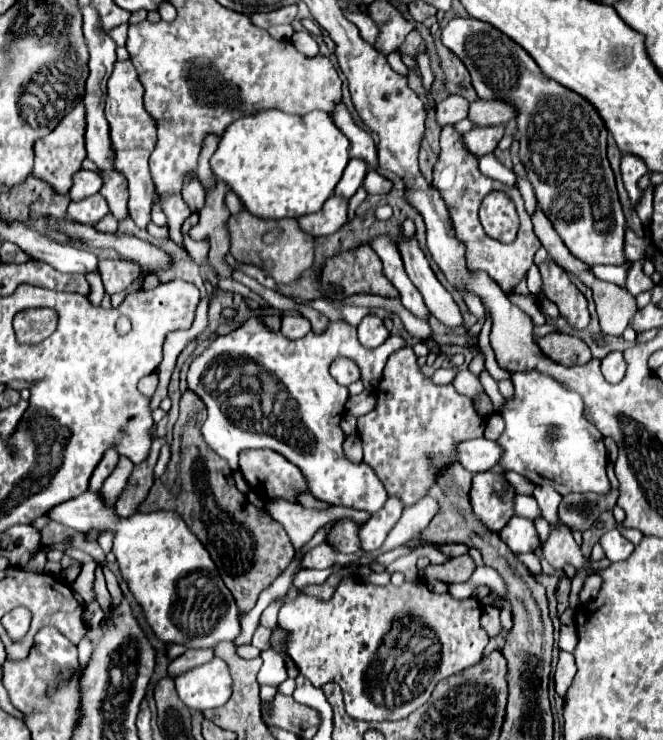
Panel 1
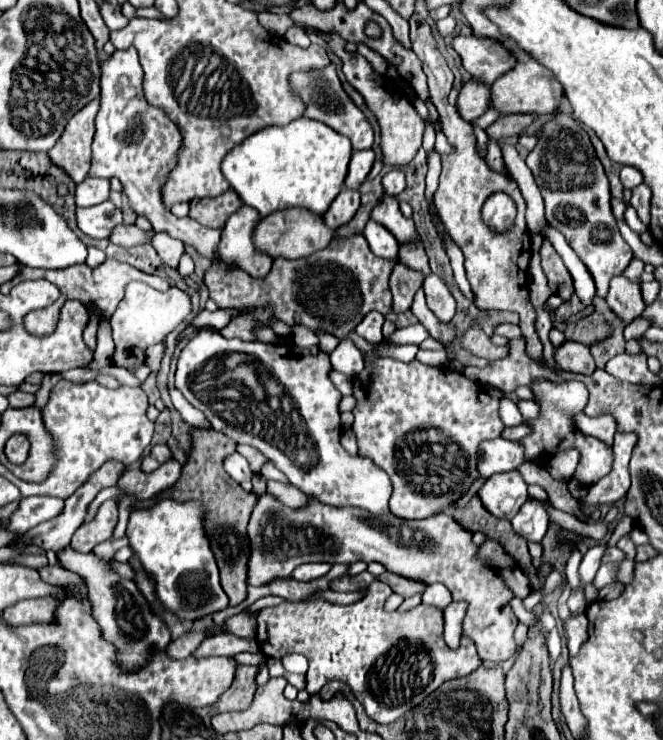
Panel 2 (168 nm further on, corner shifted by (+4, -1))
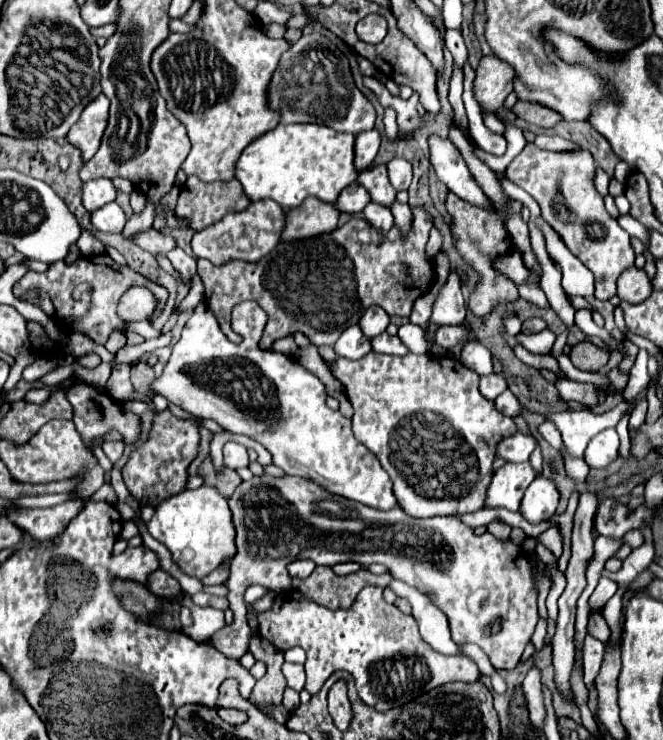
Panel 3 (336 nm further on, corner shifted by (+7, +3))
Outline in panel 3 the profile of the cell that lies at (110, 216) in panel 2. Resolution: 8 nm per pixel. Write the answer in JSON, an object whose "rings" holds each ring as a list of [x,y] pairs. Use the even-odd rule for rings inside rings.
{"rings":[[[107,203],[99,211],[91,213],[91,221],[97,229],[107,233],[121,233],[125,227],[125,213],[117,203]]]}

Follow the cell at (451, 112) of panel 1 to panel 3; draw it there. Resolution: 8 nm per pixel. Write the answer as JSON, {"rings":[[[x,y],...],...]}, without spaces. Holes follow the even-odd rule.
{"rings":[[[495,55],[483,57],[475,77],[475,97],[481,109],[501,109],[505,97],[513,91],[513,77],[515,71],[507,61],[497,59]]]}

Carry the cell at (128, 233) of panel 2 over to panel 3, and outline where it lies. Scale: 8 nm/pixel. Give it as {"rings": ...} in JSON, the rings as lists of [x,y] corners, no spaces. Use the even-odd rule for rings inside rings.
{"rings":[[[153,227],[149,231],[145,231],[145,233],[139,233],[133,241],[135,241],[135,245],[143,247],[145,251],[149,251],[153,255],[165,255],[167,251],[173,251],[177,247],[175,239],[169,233],[157,231]]]}

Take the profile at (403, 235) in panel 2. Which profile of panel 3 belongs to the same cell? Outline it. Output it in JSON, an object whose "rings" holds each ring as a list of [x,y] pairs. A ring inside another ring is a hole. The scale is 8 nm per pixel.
{"rings":[[[371,165],[367,169],[363,169],[357,177],[357,181],[367,187],[367,191],[371,193],[371,201],[375,203],[383,203],[383,205],[391,205],[395,201],[397,191],[391,187],[389,177],[387,177],[387,165]]]}

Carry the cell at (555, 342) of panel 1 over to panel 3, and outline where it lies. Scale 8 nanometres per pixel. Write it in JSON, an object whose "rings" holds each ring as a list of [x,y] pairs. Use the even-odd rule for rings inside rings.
{"rings":[[[583,341],[583,343],[575,345],[575,347],[571,349],[569,357],[571,357],[573,365],[575,365],[577,369],[581,369],[581,371],[599,371],[599,369],[601,369],[603,365],[607,365],[607,361],[609,361],[609,353],[607,353],[607,351],[603,353],[603,349],[595,347],[595,345],[589,343],[589,341]]]}

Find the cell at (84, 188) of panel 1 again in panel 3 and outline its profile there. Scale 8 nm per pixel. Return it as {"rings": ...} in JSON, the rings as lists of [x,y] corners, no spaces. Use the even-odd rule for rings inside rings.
{"rings":[[[93,179],[87,181],[83,187],[83,205],[87,211],[97,211],[99,207],[115,201],[117,189],[109,179]]]}

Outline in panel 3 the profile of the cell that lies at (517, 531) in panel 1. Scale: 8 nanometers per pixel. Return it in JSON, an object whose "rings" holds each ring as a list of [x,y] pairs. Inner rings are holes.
{"rings":[[[539,475],[525,491],[523,503],[521,503],[521,515],[527,517],[531,523],[549,521],[555,515],[559,503],[559,491],[551,479],[545,479]]]}

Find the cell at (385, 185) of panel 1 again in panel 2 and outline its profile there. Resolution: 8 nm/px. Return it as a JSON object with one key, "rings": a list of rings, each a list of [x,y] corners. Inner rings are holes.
{"rings":[[[392,169],[390,173],[386,173],[382,177],[382,187],[384,187],[384,193],[386,195],[398,195],[406,187],[404,173],[400,169]]]}

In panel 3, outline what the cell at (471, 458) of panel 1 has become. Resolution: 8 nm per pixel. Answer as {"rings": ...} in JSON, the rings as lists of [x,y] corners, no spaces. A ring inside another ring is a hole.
{"rings":[[[515,433],[507,439],[503,439],[503,443],[499,443],[499,453],[497,457],[503,457],[507,461],[529,461],[529,455],[535,451],[537,447],[537,439],[533,435],[525,435],[525,433]]]}

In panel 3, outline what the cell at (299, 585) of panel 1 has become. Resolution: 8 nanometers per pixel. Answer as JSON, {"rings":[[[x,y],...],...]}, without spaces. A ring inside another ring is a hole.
{"rings":[[[191,605],[191,615],[193,615],[193,625],[183,629],[183,633],[187,633],[195,641],[207,639],[209,635],[213,635],[215,631],[219,631],[225,625],[223,611],[213,609],[213,607]]]}

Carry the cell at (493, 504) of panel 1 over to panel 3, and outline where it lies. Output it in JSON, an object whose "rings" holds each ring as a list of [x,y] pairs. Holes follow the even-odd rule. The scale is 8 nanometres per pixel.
{"rings":[[[529,461],[525,463],[505,463],[491,481],[487,491],[487,507],[505,507],[509,511],[519,511],[521,499],[529,483],[537,477],[537,471]]]}

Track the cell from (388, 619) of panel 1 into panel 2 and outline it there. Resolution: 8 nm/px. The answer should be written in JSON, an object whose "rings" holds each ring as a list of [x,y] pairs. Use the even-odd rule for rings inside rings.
{"rings":[[[374,581],[362,601],[352,605],[332,605],[324,599],[282,603],[278,607],[266,607],[258,613],[256,641],[268,657],[282,657],[284,653],[302,653],[308,659],[306,691],[318,693],[328,681],[336,679],[346,683],[354,697],[362,703],[366,715],[376,723],[392,723],[420,703],[420,693],[428,695],[444,681],[472,673],[482,661],[476,653],[474,641],[462,635],[456,649],[444,641],[444,615],[438,607],[420,603],[410,611],[384,611],[384,601],[390,595],[390,587],[382,581]]]}

